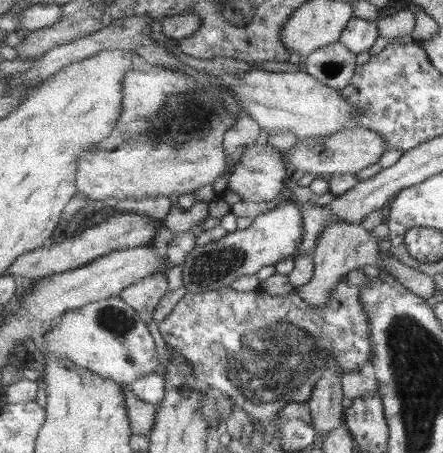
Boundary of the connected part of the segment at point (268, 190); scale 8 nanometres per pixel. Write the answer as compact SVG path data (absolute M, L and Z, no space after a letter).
M255 142L252 145L241 147L237 152L239 161L229 177L229 190L237 193L242 201L268 202L274 200L282 186L293 174L286 161L280 158L280 152L272 146L262 146L262 142Z

